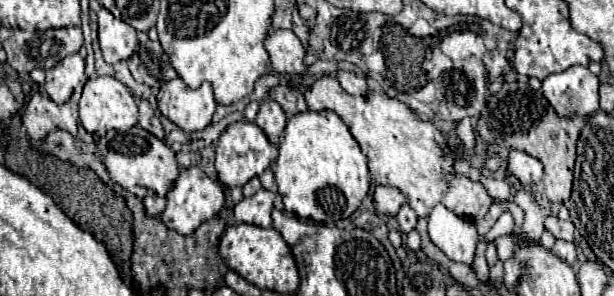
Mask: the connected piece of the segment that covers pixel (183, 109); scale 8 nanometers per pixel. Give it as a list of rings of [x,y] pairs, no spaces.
[[[175,78],[159,88],[157,106],[159,112],[181,130],[197,132],[211,124],[217,104],[209,82],[203,82],[197,90],[193,90],[181,78]]]

